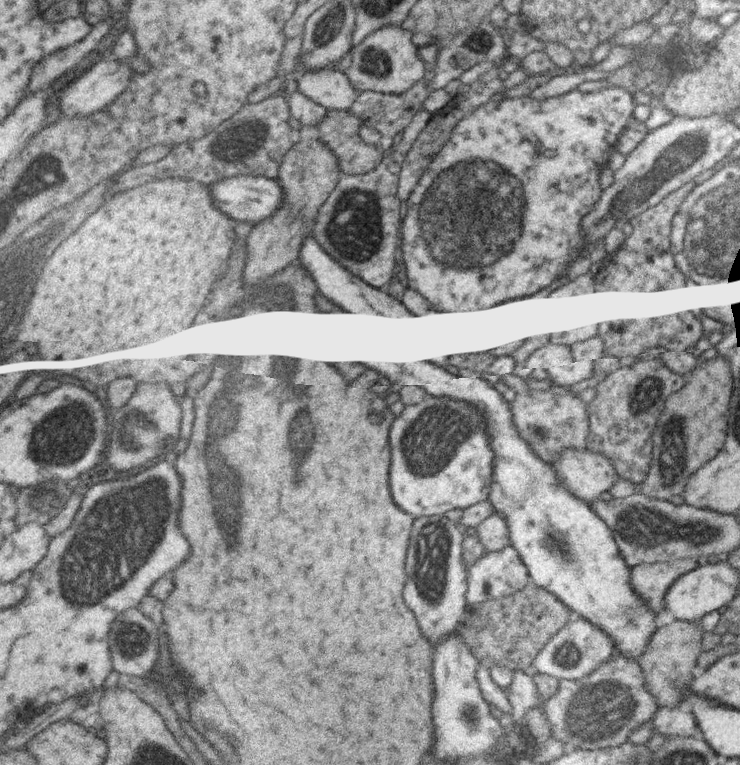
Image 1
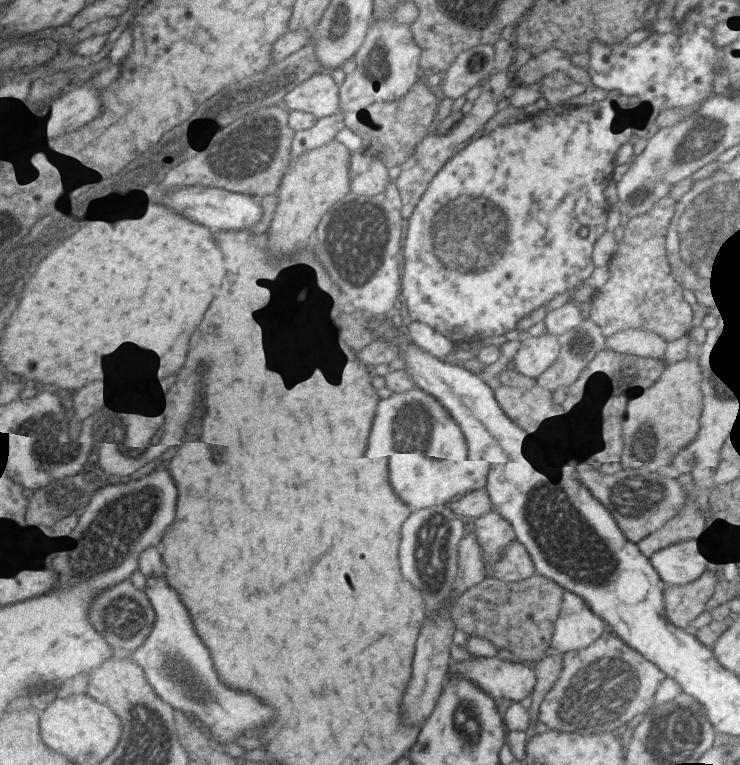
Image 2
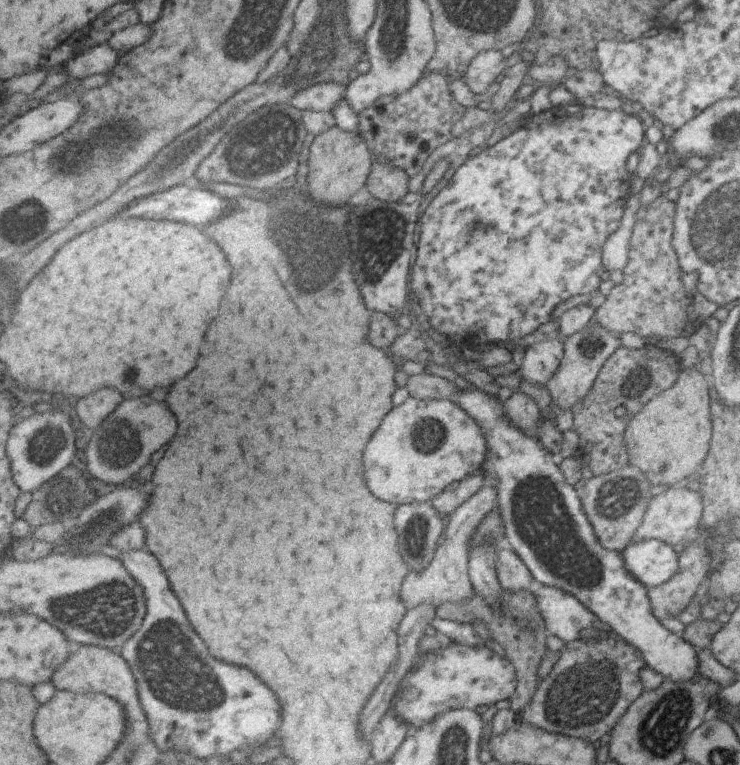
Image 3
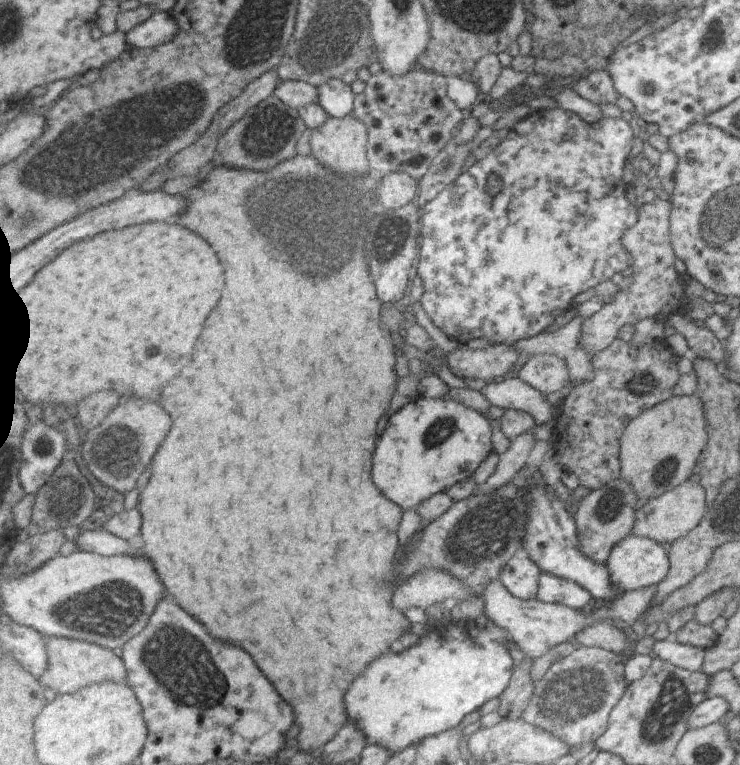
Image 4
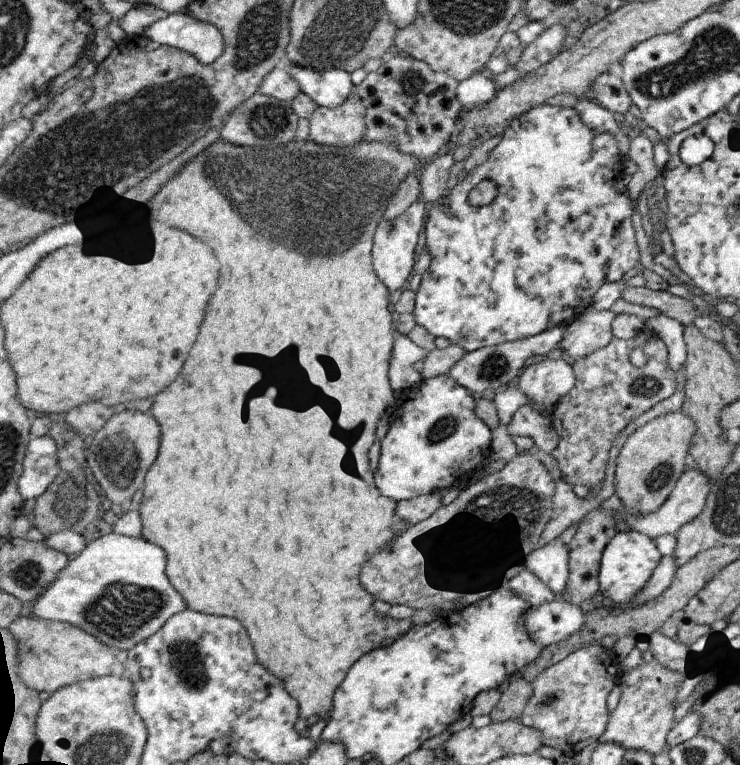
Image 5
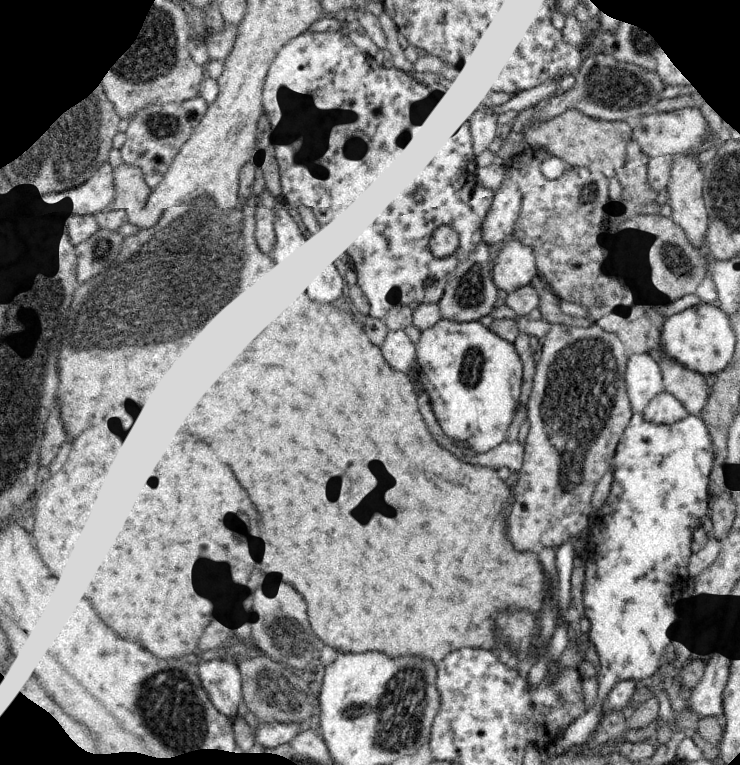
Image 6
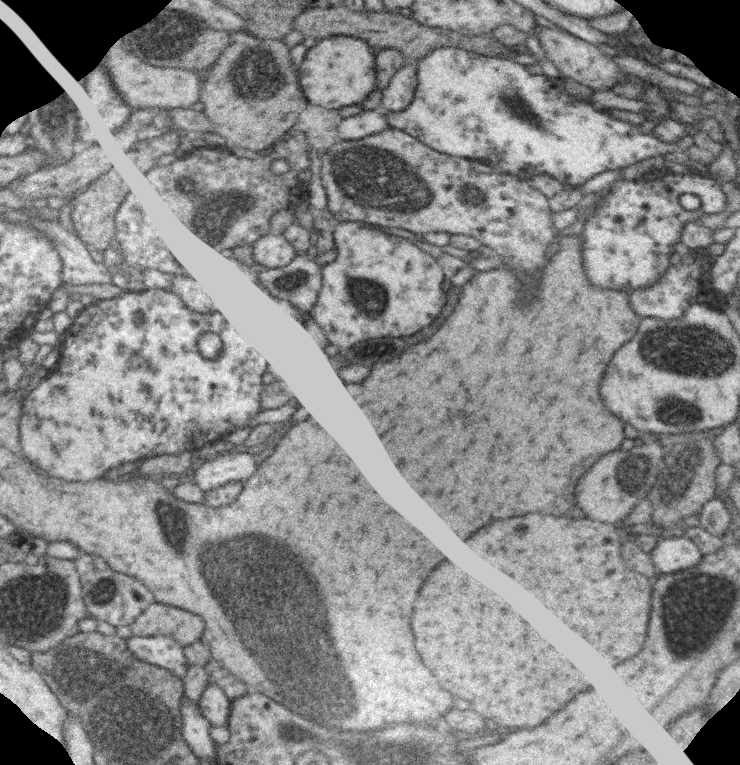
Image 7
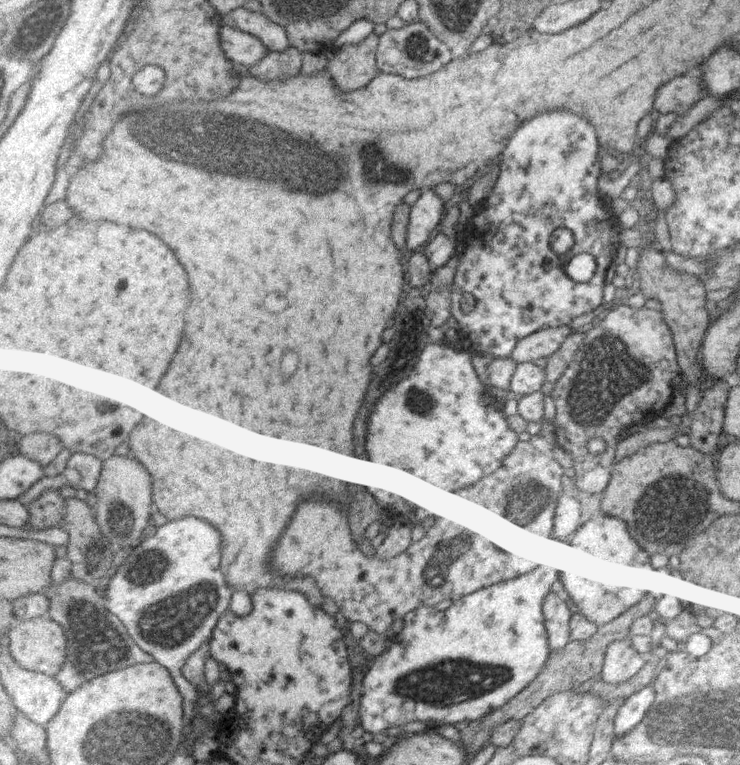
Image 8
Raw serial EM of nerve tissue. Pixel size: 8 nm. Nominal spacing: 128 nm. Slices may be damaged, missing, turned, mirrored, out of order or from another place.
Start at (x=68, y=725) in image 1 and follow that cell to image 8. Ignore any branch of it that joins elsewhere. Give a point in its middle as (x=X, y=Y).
(x=125, y=726)

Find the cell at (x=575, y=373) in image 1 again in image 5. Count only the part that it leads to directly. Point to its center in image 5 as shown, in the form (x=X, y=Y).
(x=548, y=383)

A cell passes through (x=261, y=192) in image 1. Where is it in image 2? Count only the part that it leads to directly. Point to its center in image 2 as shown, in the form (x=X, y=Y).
(x=220, y=211)

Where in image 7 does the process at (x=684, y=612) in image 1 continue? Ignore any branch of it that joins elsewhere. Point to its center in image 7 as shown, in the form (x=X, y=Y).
(x=337, y=71)

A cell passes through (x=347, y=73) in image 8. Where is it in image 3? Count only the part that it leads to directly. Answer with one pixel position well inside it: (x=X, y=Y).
(x=341, y=163)

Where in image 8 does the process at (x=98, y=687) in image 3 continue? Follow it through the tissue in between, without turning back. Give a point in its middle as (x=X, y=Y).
(x=40, y=645)

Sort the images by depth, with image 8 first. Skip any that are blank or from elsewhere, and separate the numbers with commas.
8, 7, 6, 5, 4, 3, 2, 1

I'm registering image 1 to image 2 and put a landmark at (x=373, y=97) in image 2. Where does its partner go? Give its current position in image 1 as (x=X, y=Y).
(x=373, y=79)

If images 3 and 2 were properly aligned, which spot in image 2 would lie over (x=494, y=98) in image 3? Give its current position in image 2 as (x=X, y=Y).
(x=482, y=98)

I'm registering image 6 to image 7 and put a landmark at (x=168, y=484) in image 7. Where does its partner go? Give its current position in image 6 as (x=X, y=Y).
(x=260, y=187)

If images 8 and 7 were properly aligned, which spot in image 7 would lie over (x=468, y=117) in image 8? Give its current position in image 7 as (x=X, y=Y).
(x=112, y=511)

